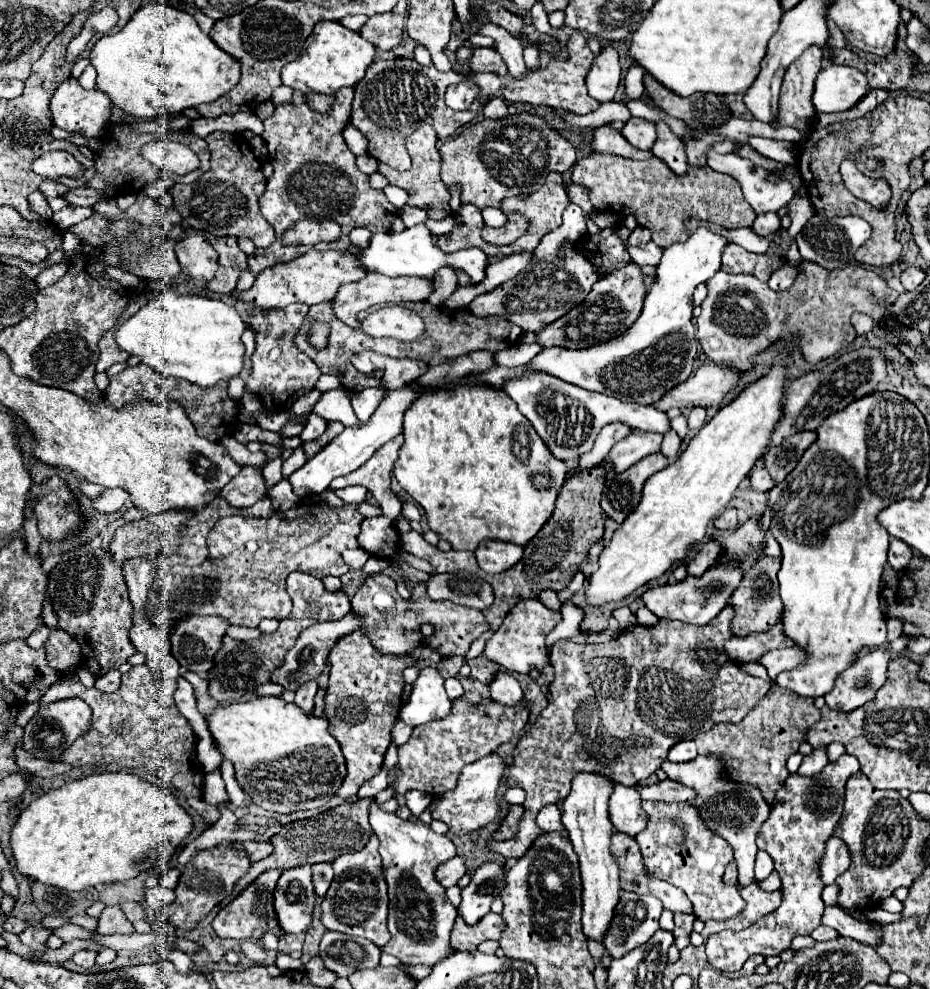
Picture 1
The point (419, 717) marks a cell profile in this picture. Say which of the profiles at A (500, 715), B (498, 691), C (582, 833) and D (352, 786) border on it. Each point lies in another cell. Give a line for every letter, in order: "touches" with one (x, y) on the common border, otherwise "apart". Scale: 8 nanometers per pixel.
A: touches (438, 719)
B: apart
C: apart
D: touches (399, 708)

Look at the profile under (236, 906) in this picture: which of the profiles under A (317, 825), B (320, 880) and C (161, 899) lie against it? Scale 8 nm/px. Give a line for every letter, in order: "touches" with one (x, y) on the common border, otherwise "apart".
A: touches (257, 877)
B: apart
C: apart

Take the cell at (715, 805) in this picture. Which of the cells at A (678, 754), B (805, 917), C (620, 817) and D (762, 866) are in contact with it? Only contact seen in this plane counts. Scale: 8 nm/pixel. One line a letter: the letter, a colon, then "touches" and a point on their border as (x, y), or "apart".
A: touches (681, 762)
B: touches (759, 828)
C: apart
D: touches (754, 865)

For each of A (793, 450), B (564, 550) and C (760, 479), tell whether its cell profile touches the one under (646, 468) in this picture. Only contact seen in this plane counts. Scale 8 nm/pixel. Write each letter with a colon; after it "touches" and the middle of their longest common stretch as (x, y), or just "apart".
A: apart
B: touches (601, 494)
C: apart

